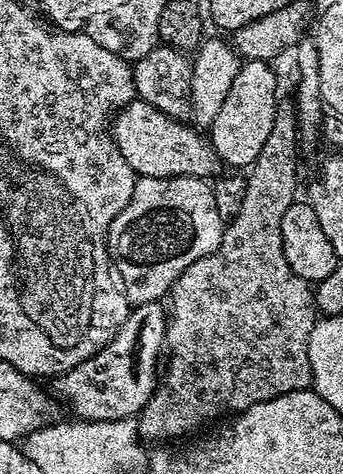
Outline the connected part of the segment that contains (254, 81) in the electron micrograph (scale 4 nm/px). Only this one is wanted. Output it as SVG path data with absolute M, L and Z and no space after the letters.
M246 60L239 65L236 80L232 80L232 89L224 96L224 104L208 128L210 144L221 163L249 168L254 165L256 156L260 156L260 148L264 148L268 141L280 101L278 78L272 67L270 62L260 60Z

